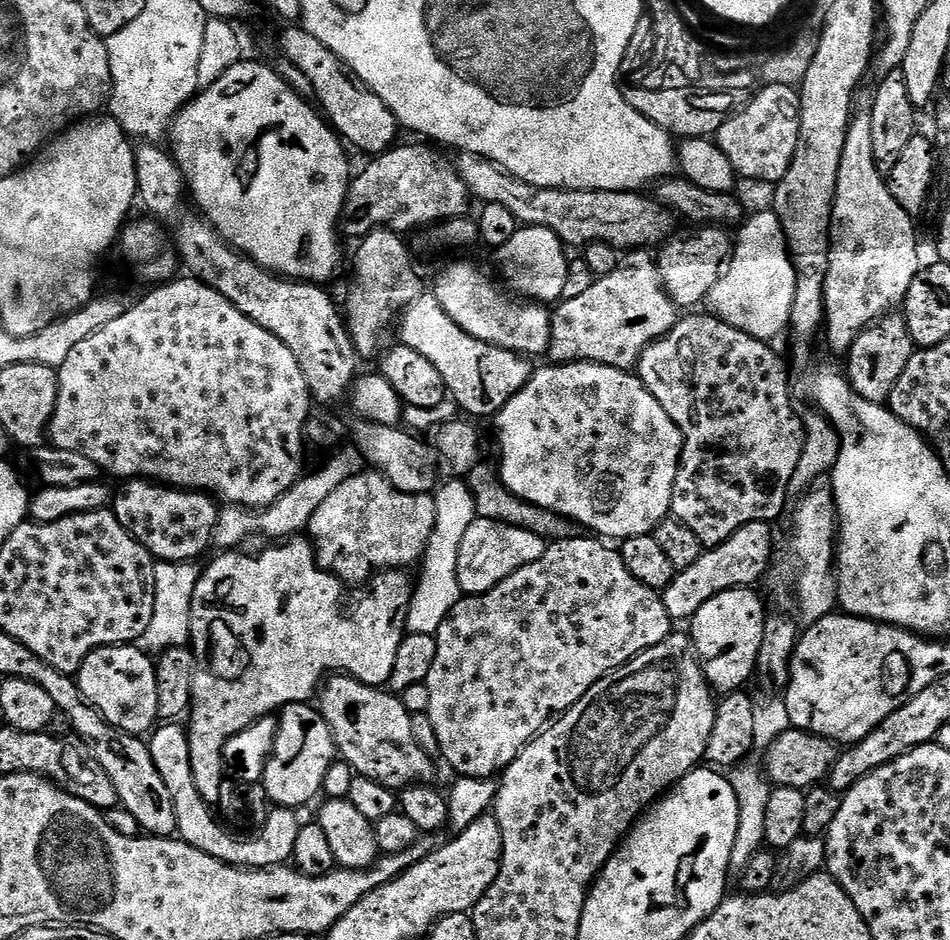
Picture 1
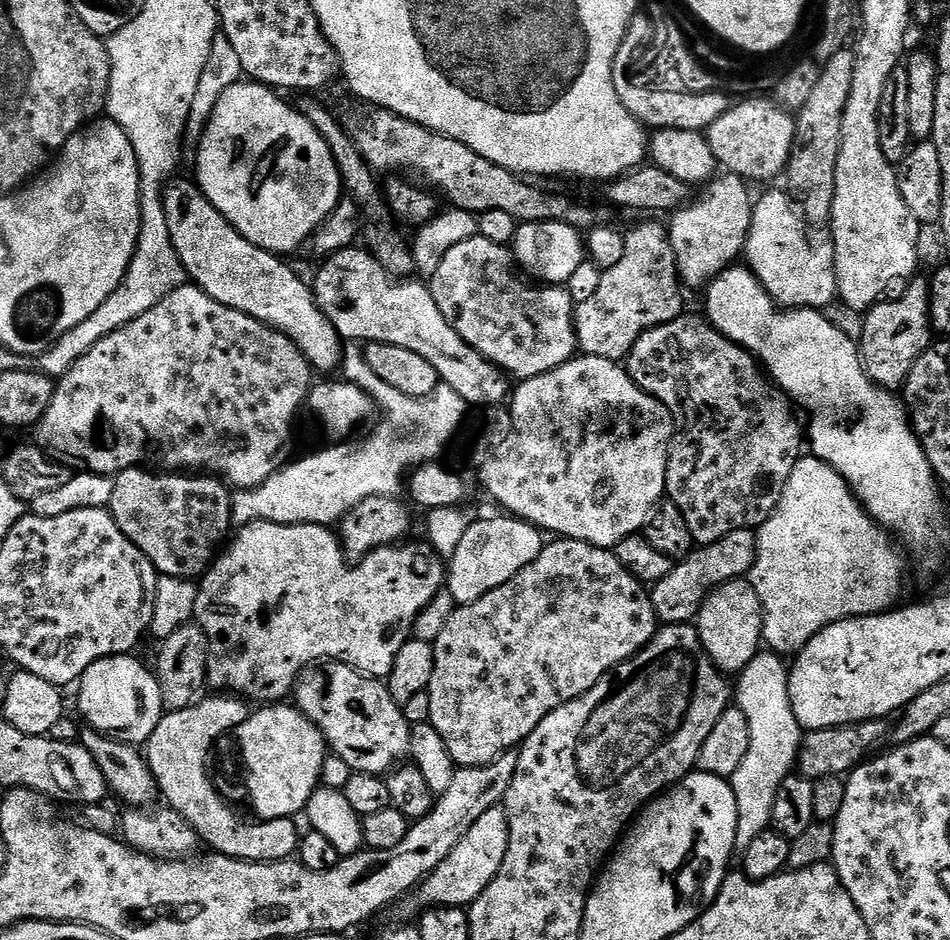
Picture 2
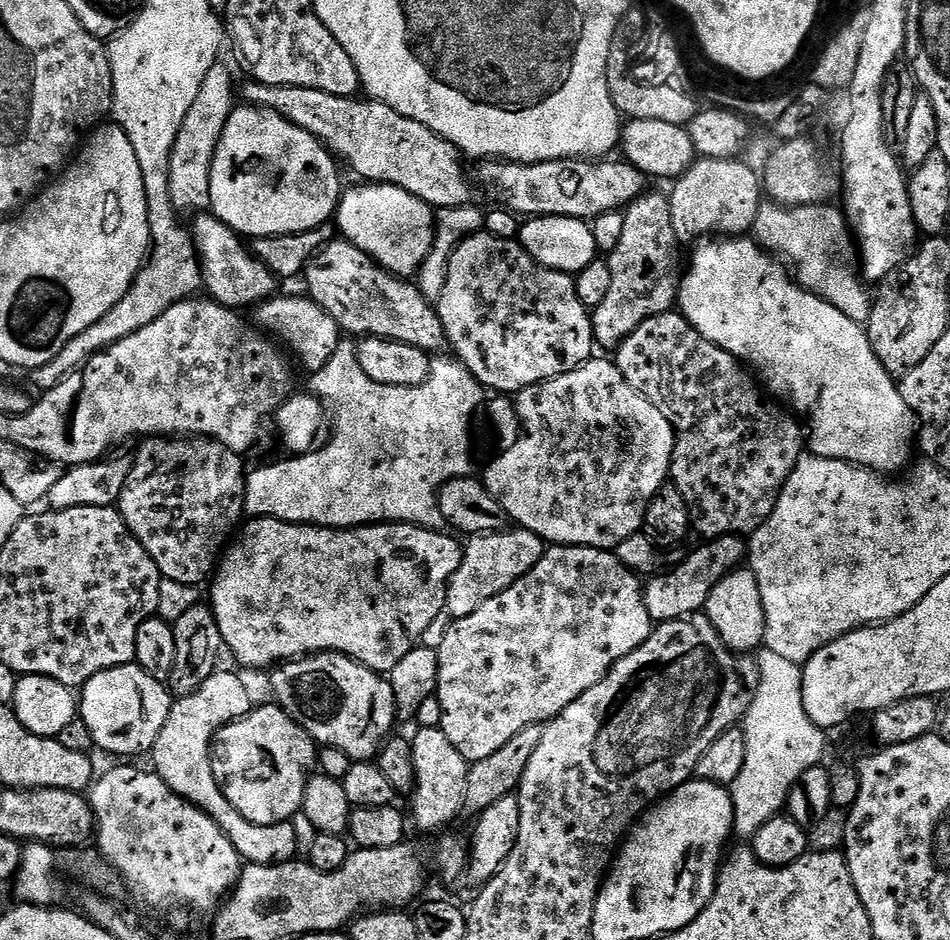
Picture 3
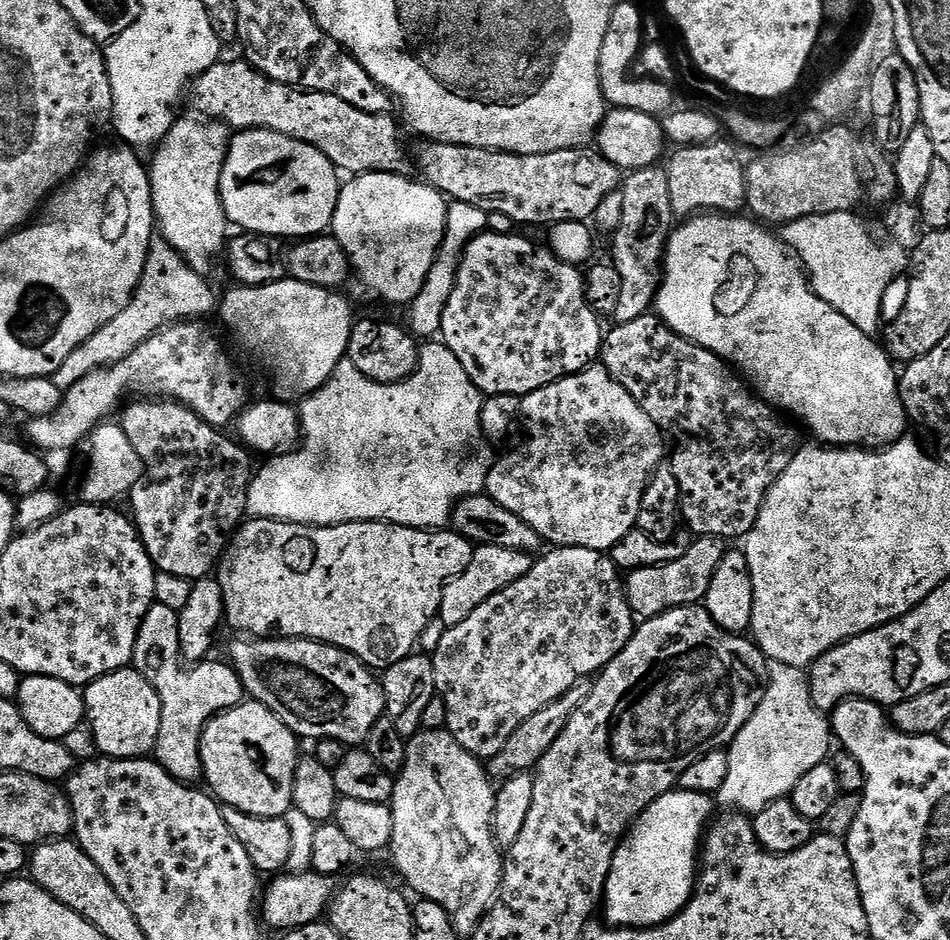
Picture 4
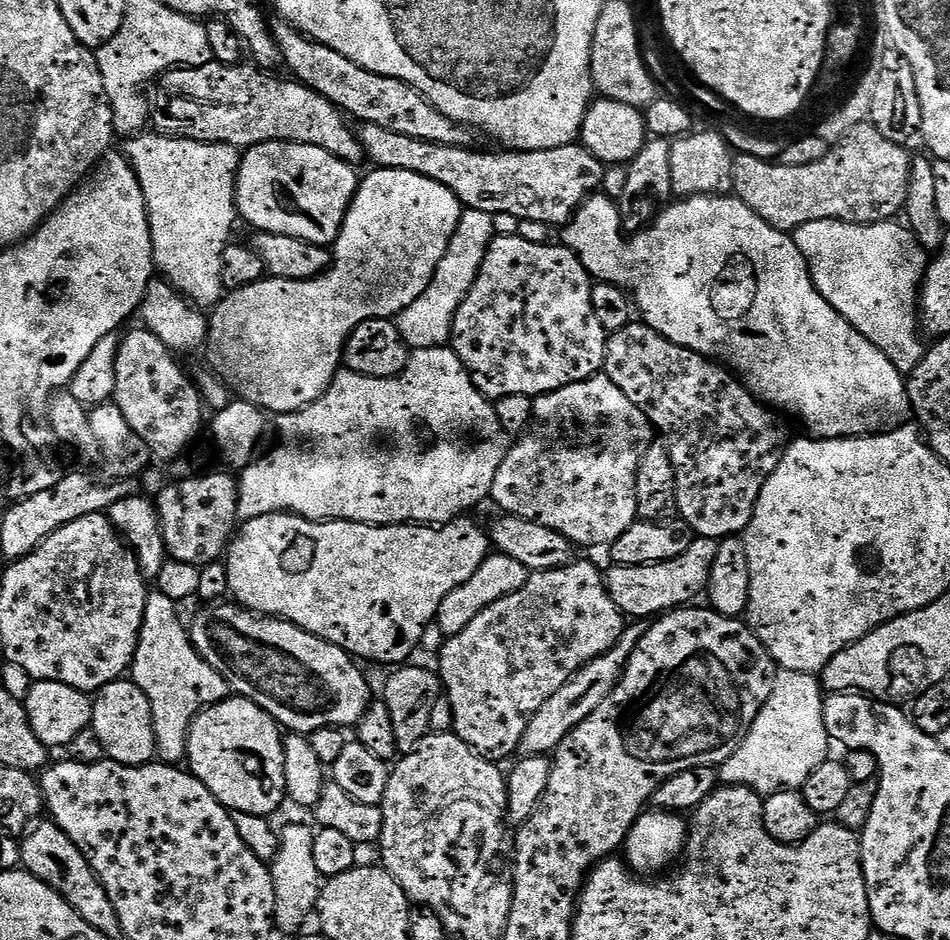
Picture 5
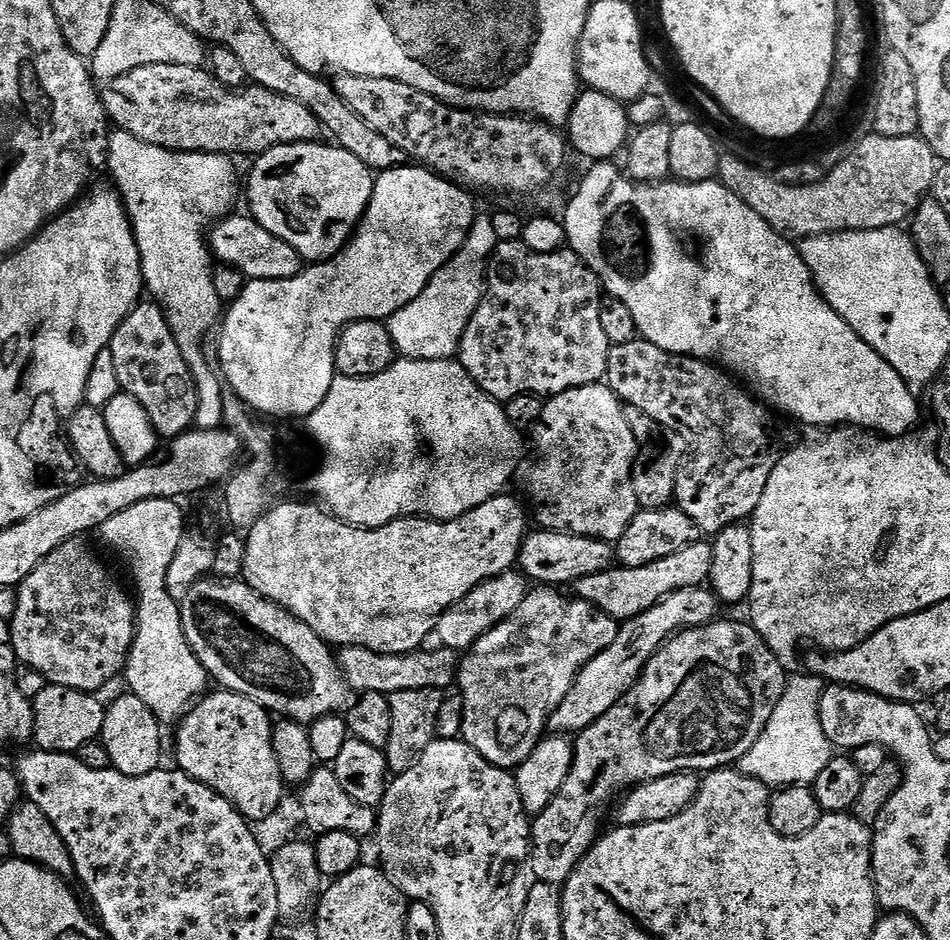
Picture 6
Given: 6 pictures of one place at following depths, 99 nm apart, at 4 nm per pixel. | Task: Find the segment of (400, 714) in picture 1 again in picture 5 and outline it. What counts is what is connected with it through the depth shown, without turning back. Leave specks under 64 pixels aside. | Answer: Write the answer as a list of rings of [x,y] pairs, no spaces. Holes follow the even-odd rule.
[[[216,602],[204,606],[192,624],[190,620],[190,635],[196,652],[226,678],[235,695],[262,706],[262,710],[269,712],[281,729],[289,733],[311,734],[323,728],[351,729],[359,725],[369,704],[373,703],[372,688],[359,668],[361,665],[349,656],[346,649],[310,634],[288,620],[259,615],[235,602]]]

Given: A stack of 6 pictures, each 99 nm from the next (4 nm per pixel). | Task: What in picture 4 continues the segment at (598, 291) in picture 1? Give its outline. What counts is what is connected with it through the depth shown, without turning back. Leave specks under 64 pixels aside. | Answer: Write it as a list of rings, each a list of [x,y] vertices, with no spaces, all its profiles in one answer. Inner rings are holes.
[[[663,167],[639,168],[636,172],[628,172],[622,189],[622,220],[611,237],[610,256],[611,263],[618,270],[618,278],[622,278],[622,294],[618,294],[618,306],[614,313],[616,324],[625,324],[639,316],[649,315],[664,279],[662,261],[668,247],[668,238],[674,231],[670,182]]]

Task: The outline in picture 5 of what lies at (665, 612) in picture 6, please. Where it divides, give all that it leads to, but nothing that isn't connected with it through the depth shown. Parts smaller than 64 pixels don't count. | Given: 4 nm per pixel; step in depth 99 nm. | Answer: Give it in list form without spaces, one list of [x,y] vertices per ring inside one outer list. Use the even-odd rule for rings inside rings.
[[[625,627],[620,643],[616,647],[599,656],[597,660],[591,660],[585,668],[580,669],[572,679],[566,682],[566,686],[562,686],[562,690],[558,690],[558,694],[550,697],[546,706],[532,713],[532,720],[526,726],[526,734],[522,736],[518,749],[519,755],[521,757],[548,756],[555,753],[557,746],[567,736],[571,736],[572,731],[583,720],[590,718],[590,714],[594,714],[594,710],[598,710],[598,706],[602,706],[602,702],[606,702],[608,695],[616,689],[616,684],[628,665],[628,659],[640,646],[641,635],[641,629]]]

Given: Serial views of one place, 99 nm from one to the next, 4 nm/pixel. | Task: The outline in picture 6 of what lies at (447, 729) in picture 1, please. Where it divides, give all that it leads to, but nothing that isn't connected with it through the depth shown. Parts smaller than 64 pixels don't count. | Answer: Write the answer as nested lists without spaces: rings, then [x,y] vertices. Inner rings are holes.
[[[536,586],[529,591],[528,597],[522,602],[522,606],[518,606],[518,610],[514,610],[512,614],[505,617],[504,620],[498,622],[489,629],[488,632],[482,634],[473,642],[472,647],[467,649],[460,656],[460,666],[458,669],[458,695],[464,703],[462,710],[462,726],[460,736],[465,744],[471,746],[474,750],[478,750],[478,754],[482,754],[482,758],[486,758],[486,762],[490,762],[499,768],[507,768],[515,770],[519,768],[522,762],[526,762],[526,758],[530,758],[530,754],[534,750],[534,746],[540,743],[548,728],[548,717],[562,702],[562,698],[566,698],[566,694],[570,694],[570,690],[576,681],[578,675],[588,663],[598,654],[602,654],[602,650],[606,650],[606,646],[610,646],[614,642],[614,638],[618,638],[618,630],[620,624],[614,618],[610,618],[602,610],[598,610],[586,600],[577,598],[575,595],[563,596],[561,589],[556,586]]]

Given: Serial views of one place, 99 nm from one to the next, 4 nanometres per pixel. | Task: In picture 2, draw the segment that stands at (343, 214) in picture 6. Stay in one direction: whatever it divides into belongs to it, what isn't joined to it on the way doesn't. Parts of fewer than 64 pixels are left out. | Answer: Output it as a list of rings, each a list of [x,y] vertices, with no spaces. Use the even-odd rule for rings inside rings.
[[[241,82],[230,86],[222,94],[222,98],[216,103],[216,108],[212,112],[212,117],[208,120],[208,126],[204,130],[203,136],[198,141],[200,147],[200,177],[198,183],[200,191],[204,193],[210,203],[226,217],[239,232],[244,235],[251,244],[257,244],[259,248],[265,248],[267,252],[277,254],[288,254],[292,252],[300,243],[307,241],[309,237],[327,219],[336,205],[342,199],[342,185],[339,168],[331,154],[331,148],[322,138],[322,134],[314,128],[306,116],[303,116],[295,106],[284,101],[279,91],[273,90],[266,84],[257,84],[255,82]]]

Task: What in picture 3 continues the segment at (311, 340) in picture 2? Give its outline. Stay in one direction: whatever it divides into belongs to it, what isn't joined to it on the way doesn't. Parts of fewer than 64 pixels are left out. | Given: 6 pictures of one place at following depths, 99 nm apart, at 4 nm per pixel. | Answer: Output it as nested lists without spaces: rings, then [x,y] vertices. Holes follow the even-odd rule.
[[[200,214],[197,216],[200,217],[193,222],[192,230],[190,228],[190,237],[196,254],[200,259],[200,270],[202,272],[202,278],[204,279],[203,291],[207,293],[211,299],[227,308],[245,310],[244,308],[250,307],[249,309],[251,309],[253,306],[270,300],[273,296],[277,295],[277,277],[273,275],[273,272],[270,271],[266,265],[252,255],[251,251],[246,247],[245,241],[241,239],[233,228],[226,227],[219,218],[211,214]]]

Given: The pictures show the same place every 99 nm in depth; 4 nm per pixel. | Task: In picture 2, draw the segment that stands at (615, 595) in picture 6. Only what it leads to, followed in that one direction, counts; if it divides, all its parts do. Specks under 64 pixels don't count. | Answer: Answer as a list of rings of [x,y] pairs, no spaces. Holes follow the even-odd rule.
[[[753,529],[734,530],[713,544],[697,547],[683,560],[673,563],[670,574],[651,585],[650,595],[661,625],[686,624],[695,621],[700,614],[704,600],[716,588],[721,588],[731,580],[747,577],[756,565],[758,536]]]

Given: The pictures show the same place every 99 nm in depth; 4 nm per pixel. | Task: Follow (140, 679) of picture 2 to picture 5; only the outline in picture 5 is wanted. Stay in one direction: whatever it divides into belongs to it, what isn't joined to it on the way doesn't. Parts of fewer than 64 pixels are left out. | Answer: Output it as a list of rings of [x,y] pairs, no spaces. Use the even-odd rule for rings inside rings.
[[[121,678],[110,682],[95,693],[90,728],[93,733],[96,731],[96,736],[104,747],[103,755],[107,759],[114,760],[118,764],[133,766],[153,763],[156,756],[156,734],[152,721],[152,703],[148,701],[147,694],[131,678]]]

